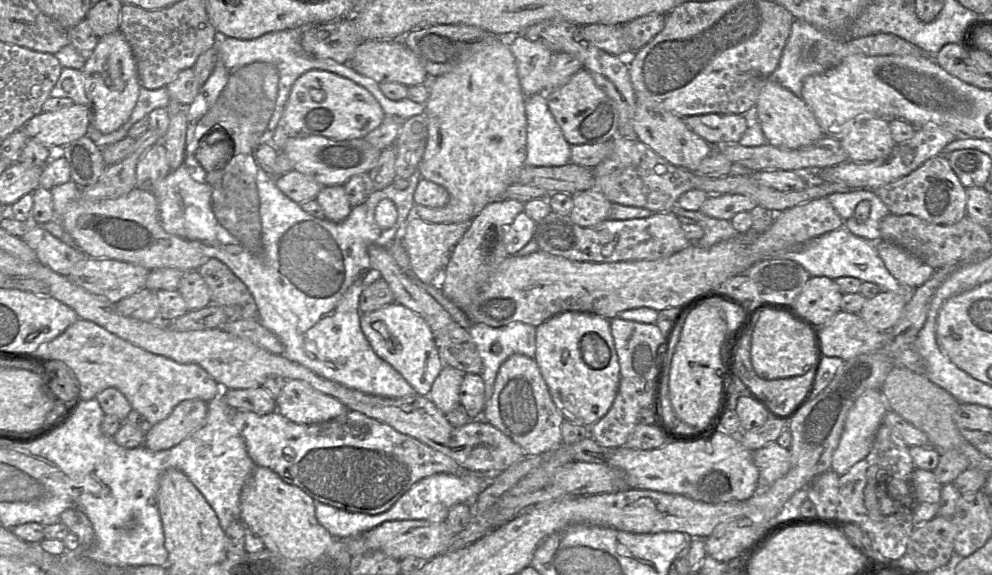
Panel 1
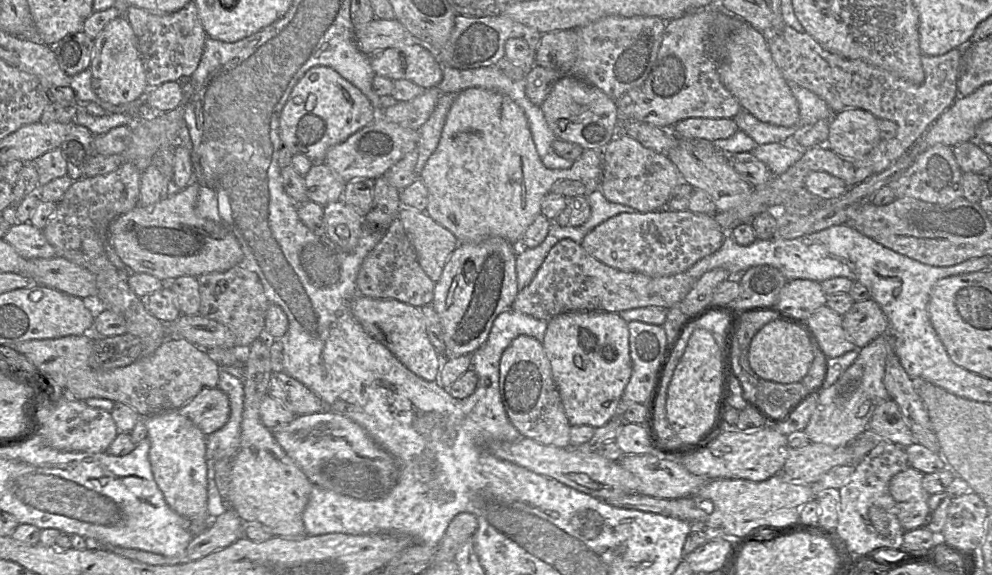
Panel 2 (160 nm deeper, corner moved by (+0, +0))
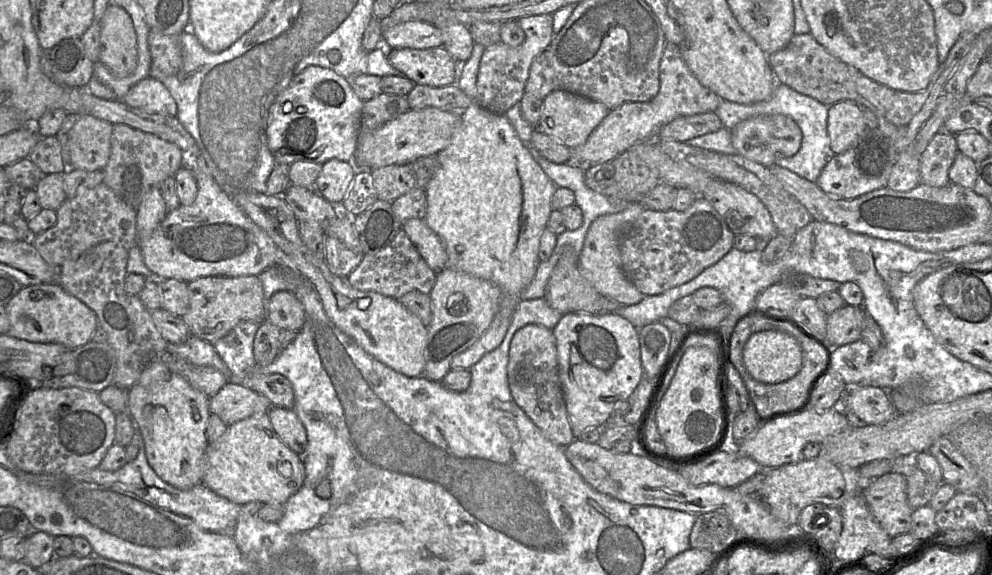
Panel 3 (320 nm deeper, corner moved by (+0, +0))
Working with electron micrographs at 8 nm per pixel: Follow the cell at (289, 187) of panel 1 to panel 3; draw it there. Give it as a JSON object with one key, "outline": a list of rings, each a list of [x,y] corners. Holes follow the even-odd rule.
{"outline":[[[330,159],[314,183],[314,189],[329,202],[335,204],[345,199],[357,172],[353,162]]]}

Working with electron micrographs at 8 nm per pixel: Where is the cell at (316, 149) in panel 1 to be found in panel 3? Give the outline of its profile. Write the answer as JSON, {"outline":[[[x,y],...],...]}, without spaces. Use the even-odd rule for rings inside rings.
{"outline":[[[436,107],[409,110],[380,128],[359,133],[353,164],[357,170],[375,170],[391,164],[409,164],[413,160],[434,155],[448,146],[461,123],[462,111],[446,111]]]}

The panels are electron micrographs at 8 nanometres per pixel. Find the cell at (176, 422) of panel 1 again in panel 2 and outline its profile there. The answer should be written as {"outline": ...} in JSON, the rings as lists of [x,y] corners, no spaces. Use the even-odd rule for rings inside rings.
{"outline":[[[218,387],[202,389],[178,411],[207,436],[227,423],[230,415],[229,398]]]}

